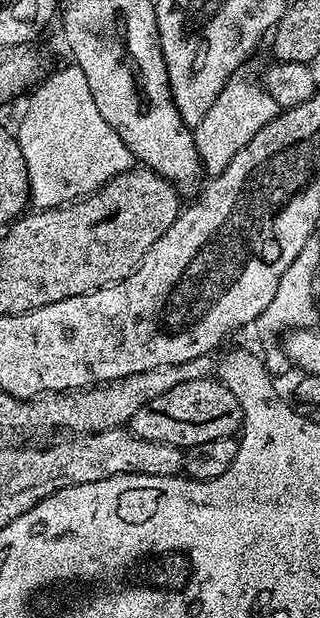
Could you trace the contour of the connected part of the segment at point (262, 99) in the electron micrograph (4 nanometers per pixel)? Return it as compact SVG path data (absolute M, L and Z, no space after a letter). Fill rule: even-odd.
M243 76L227 82L221 95L217 95L217 103L205 111L205 119L201 119L201 123L193 129L199 157L211 177L221 175L221 171L229 167L233 155L237 155L237 151L241 151L241 147L245 147L245 143L249 143L249 139L253 139L253 135L257 135L257 131L261 131L261 127L268 125L281 111L266 87L259 83L254 85Z

